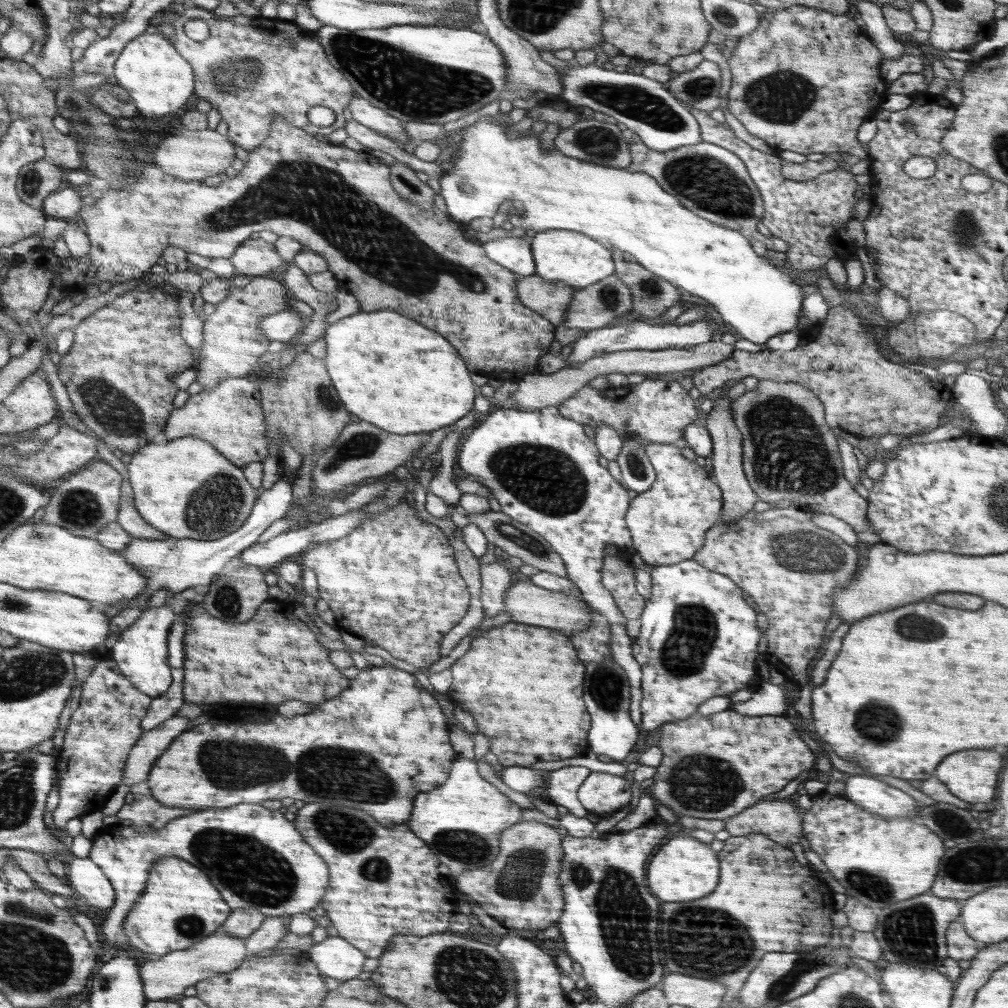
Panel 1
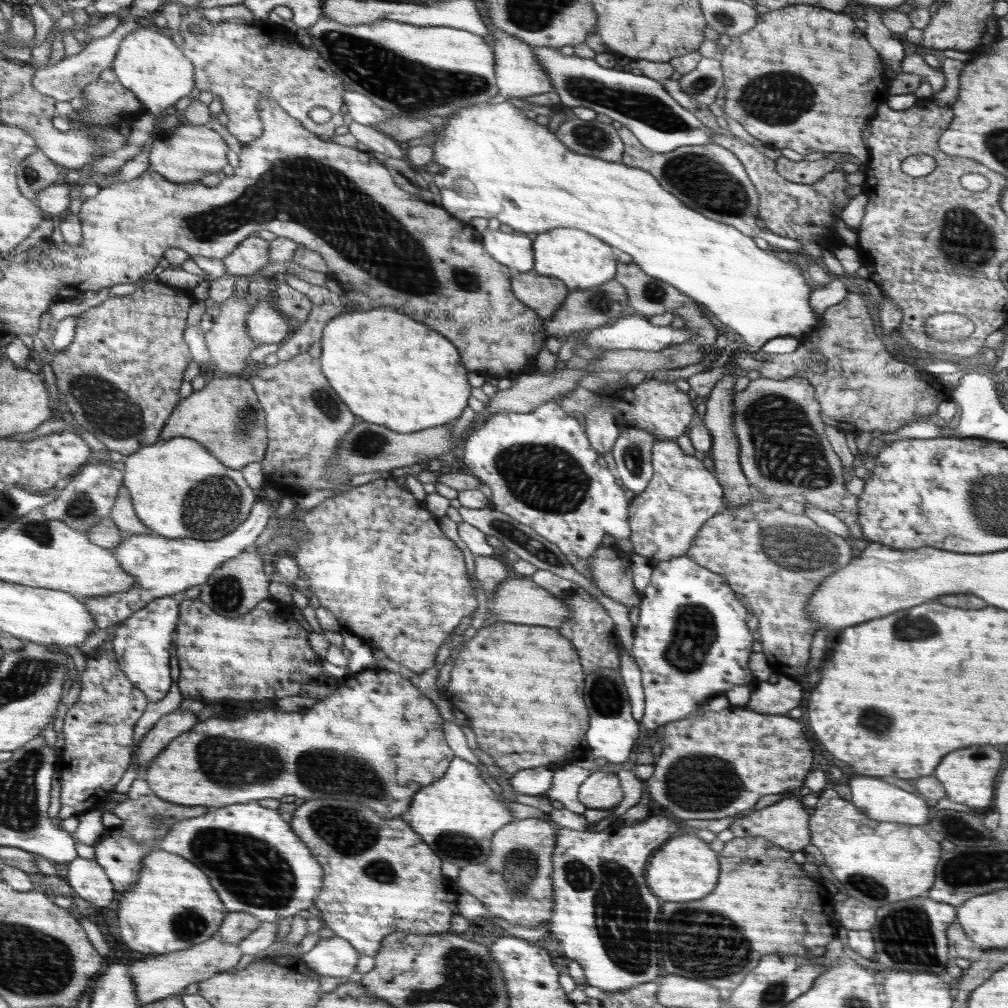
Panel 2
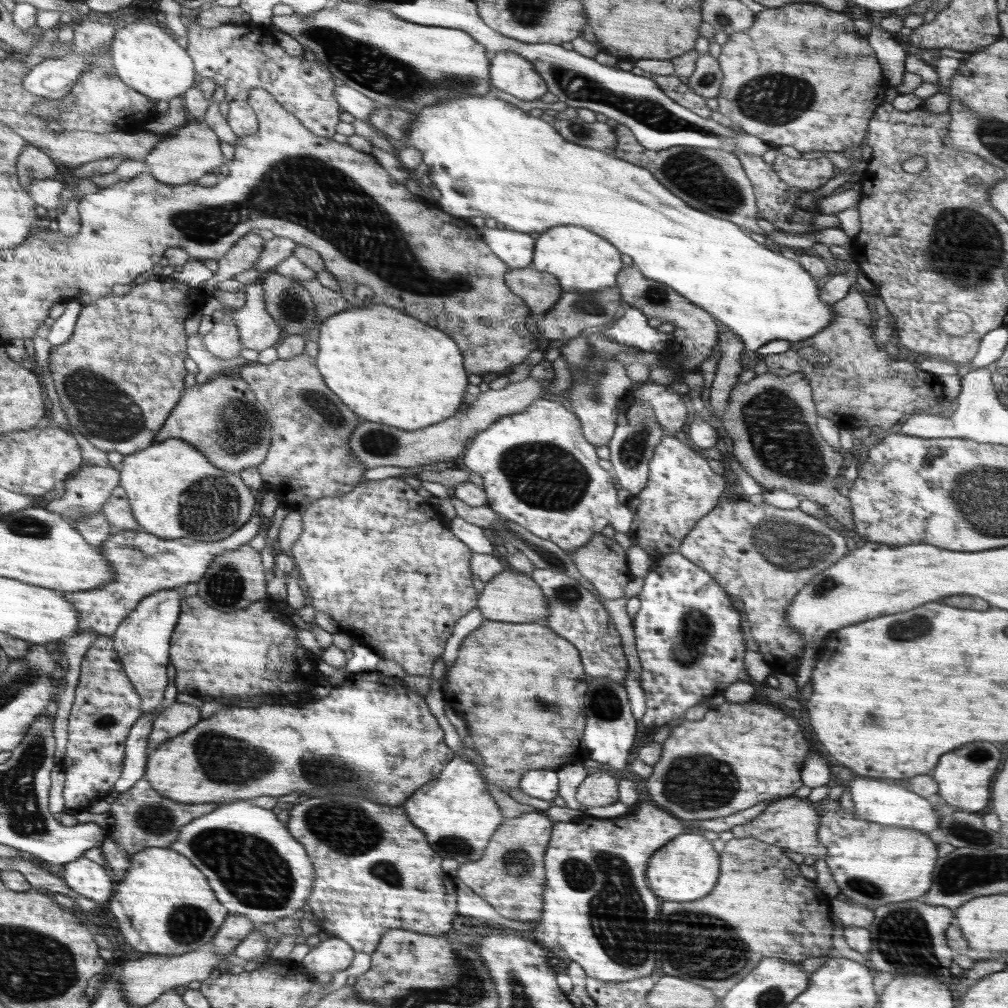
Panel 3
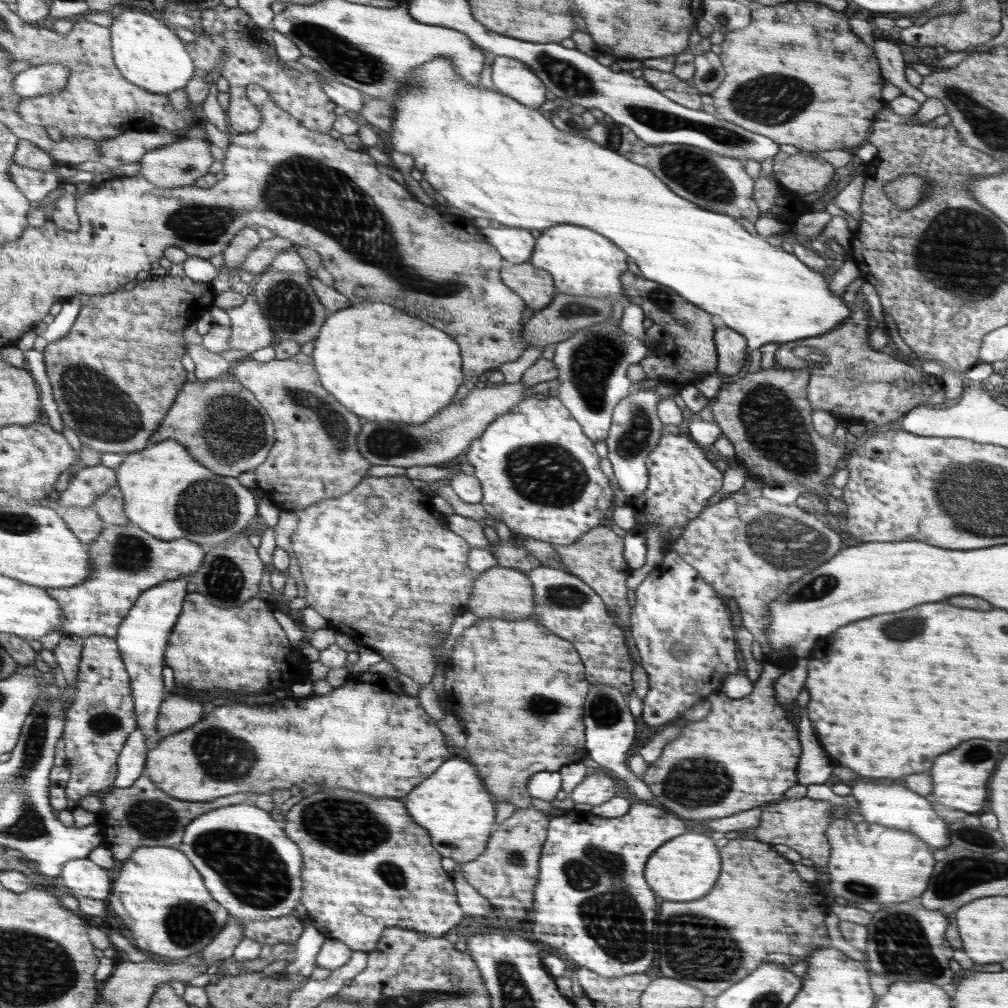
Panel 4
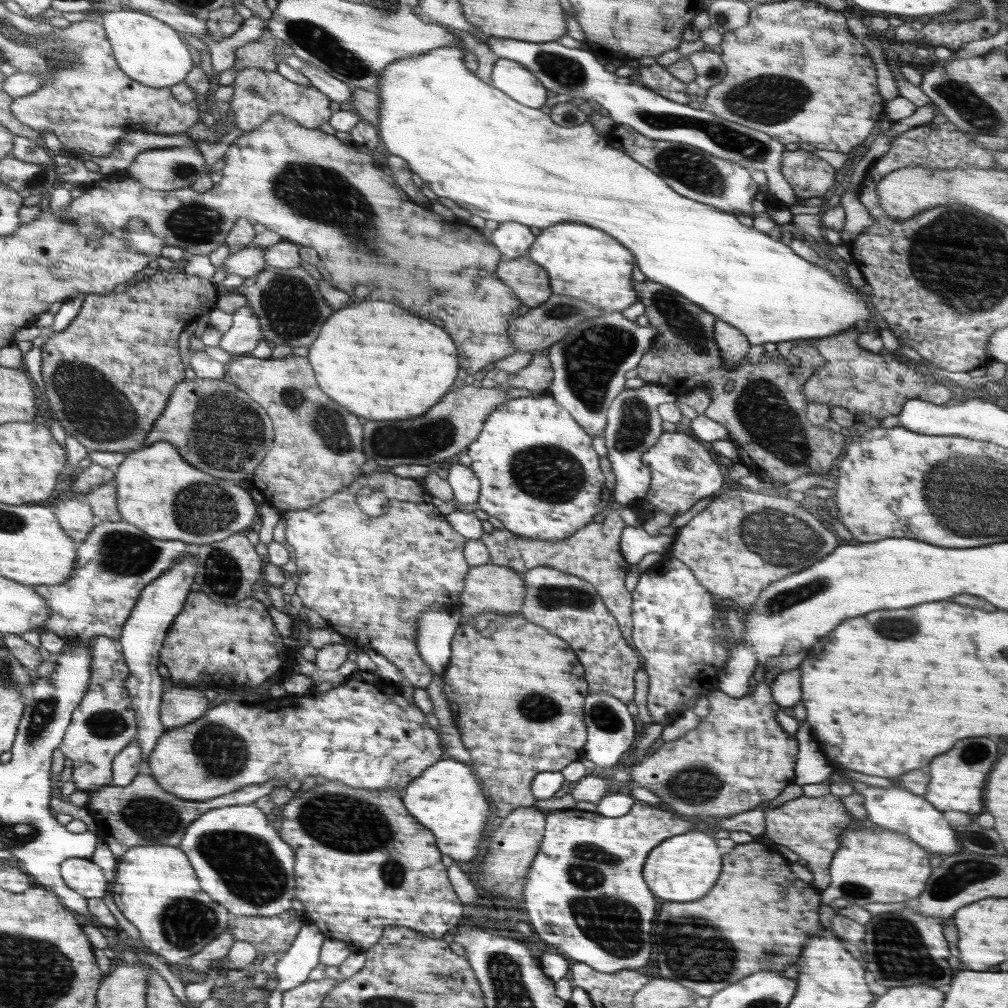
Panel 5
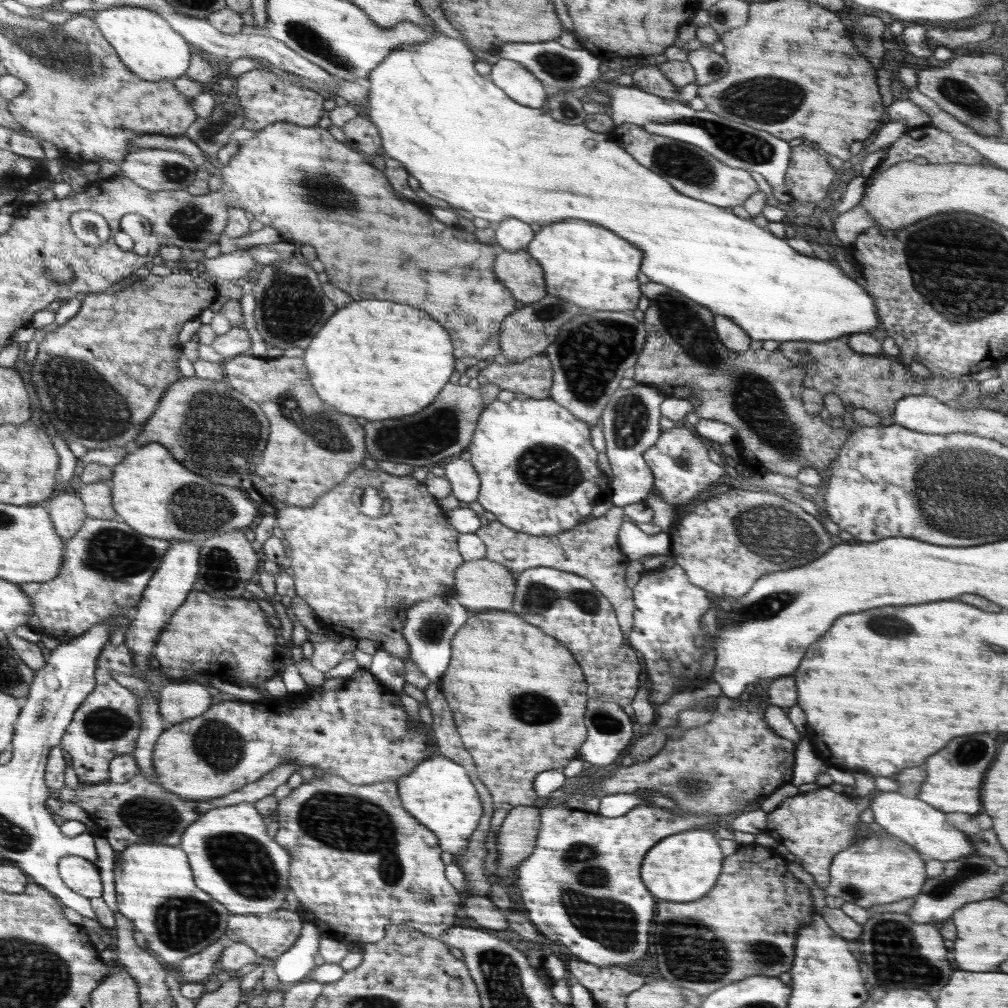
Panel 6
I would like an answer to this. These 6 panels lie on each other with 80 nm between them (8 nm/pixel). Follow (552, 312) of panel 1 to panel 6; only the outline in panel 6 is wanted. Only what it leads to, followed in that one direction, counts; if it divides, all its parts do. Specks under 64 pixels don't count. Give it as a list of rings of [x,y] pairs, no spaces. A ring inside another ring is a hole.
[[[501,250],[494,261],[497,278],[524,305],[542,300],[547,295],[544,271],[540,263],[526,250]]]

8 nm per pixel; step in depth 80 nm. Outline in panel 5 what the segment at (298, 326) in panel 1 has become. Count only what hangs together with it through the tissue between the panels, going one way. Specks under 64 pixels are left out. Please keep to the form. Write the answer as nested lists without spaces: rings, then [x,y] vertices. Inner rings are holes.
[[[250,306],[234,311],[231,316],[232,327],[222,334],[218,347],[235,357],[250,354],[258,345],[258,341],[264,339],[258,318]]]

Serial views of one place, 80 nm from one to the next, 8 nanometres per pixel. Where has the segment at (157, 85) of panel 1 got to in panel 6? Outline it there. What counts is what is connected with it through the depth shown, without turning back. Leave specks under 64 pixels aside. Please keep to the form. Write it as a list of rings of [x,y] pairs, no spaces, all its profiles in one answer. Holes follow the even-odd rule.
[[[120,6],[95,11],[91,13],[91,17],[93,21],[100,27],[101,33],[105,35],[105,38],[115,47],[117,54],[121,57],[121,61],[128,66],[128,68],[132,70],[134,74],[138,75],[138,78],[149,80],[150,82],[158,82],[159,80],[173,80],[184,75],[189,69],[188,64],[190,64],[190,58],[193,58],[193,56],[190,56],[190,46],[188,46],[188,41],[184,40],[184,36],[178,34],[178,31],[170,28],[171,23],[163,15],[158,14],[157,11],[148,10],[144,6]]]

